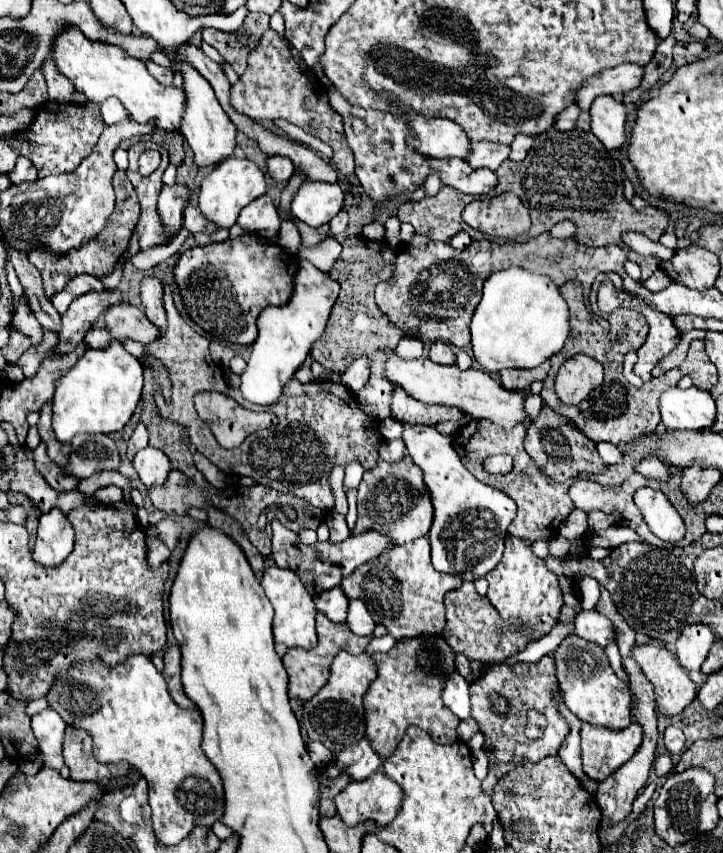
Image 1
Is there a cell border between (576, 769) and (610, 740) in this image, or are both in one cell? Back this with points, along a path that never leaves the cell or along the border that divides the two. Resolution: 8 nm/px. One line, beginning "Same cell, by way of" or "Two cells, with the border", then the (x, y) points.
Two cells, with the border (584, 722), (584, 725), (582, 726), (580, 732), (580, 748), (582, 751), (583, 771), (586, 773), (587, 777)

